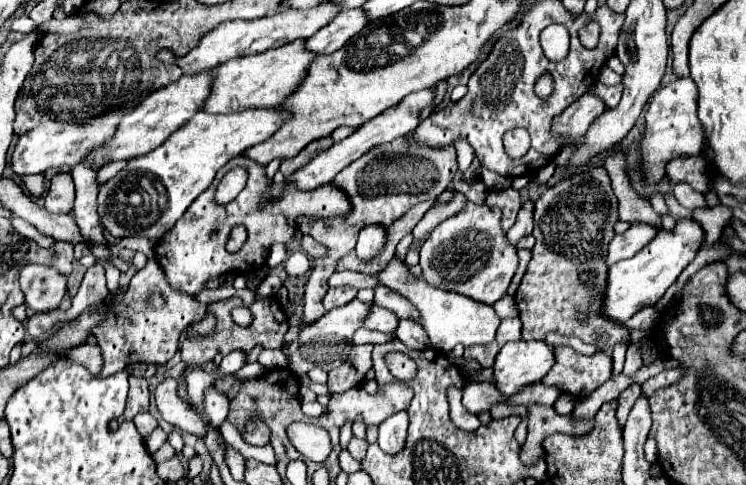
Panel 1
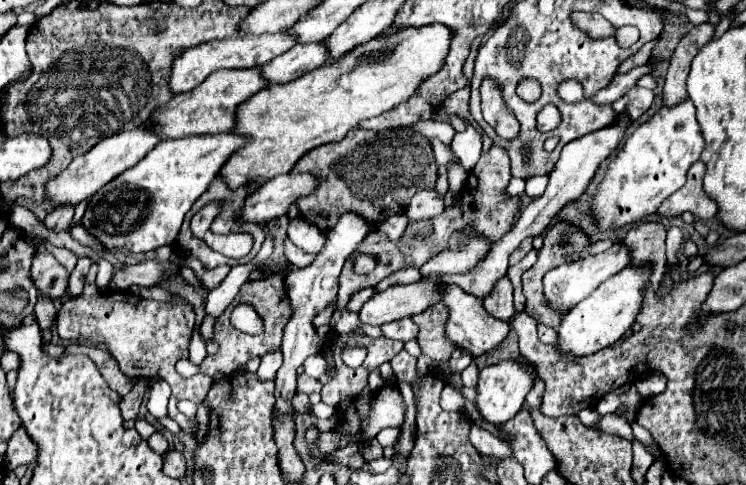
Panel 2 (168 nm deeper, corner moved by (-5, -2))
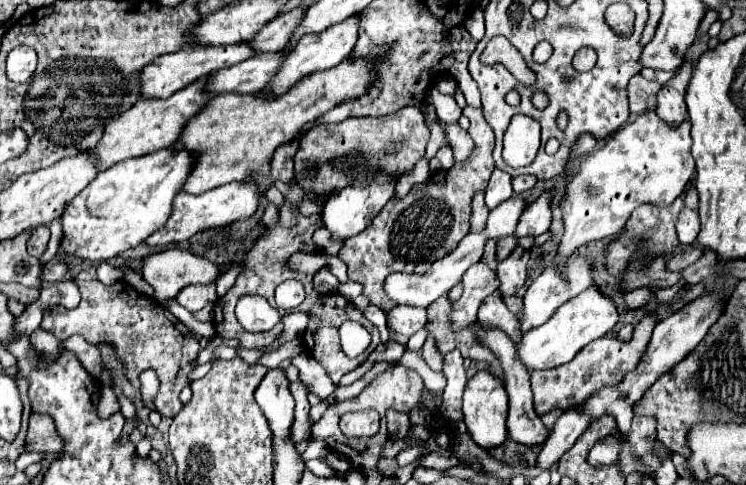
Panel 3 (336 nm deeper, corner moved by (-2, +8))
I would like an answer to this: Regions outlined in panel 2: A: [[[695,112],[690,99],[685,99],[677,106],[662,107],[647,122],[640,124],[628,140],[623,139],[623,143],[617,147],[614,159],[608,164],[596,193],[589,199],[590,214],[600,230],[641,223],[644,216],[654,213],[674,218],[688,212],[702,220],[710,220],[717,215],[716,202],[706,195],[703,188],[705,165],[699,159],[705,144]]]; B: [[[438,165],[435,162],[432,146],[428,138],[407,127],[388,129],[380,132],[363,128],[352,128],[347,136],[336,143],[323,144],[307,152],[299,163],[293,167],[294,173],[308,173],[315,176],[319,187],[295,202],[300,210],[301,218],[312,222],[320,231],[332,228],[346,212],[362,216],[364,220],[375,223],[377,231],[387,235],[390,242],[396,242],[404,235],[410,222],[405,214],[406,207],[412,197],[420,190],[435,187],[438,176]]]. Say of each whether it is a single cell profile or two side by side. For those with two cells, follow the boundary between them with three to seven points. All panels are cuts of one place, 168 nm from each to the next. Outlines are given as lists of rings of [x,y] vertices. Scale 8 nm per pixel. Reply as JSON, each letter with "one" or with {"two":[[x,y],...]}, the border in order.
{"A":{"two":[[698,161],[687,171],[686,180],[683,185],[665,199],[655,209],[655,212]]},"B":{"two":[[404,212],[400,211],[392,214],[375,224]]}}

